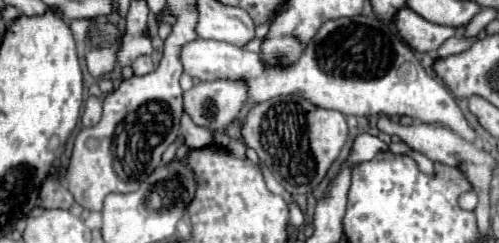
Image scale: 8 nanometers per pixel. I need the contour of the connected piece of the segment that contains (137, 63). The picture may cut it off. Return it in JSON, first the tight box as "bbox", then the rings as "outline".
{"bbox":[131,55,155,75],"outline":[[[141,55],[141,57],[137,57],[131,63],[131,69],[133,69],[135,75],[145,75],[145,73],[151,73],[155,69],[155,65],[153,65],[153,61],[151,61],[149,55]]]}

